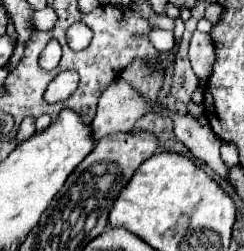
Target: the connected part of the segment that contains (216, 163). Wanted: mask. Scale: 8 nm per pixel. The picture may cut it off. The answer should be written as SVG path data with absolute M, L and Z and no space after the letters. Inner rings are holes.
M172 117L174 119L174 133L176 137L192 151L194 157L204 159L220 177L226 179L226 165L220 159L220 139L214 135L210 125L198 125L194 117Z

